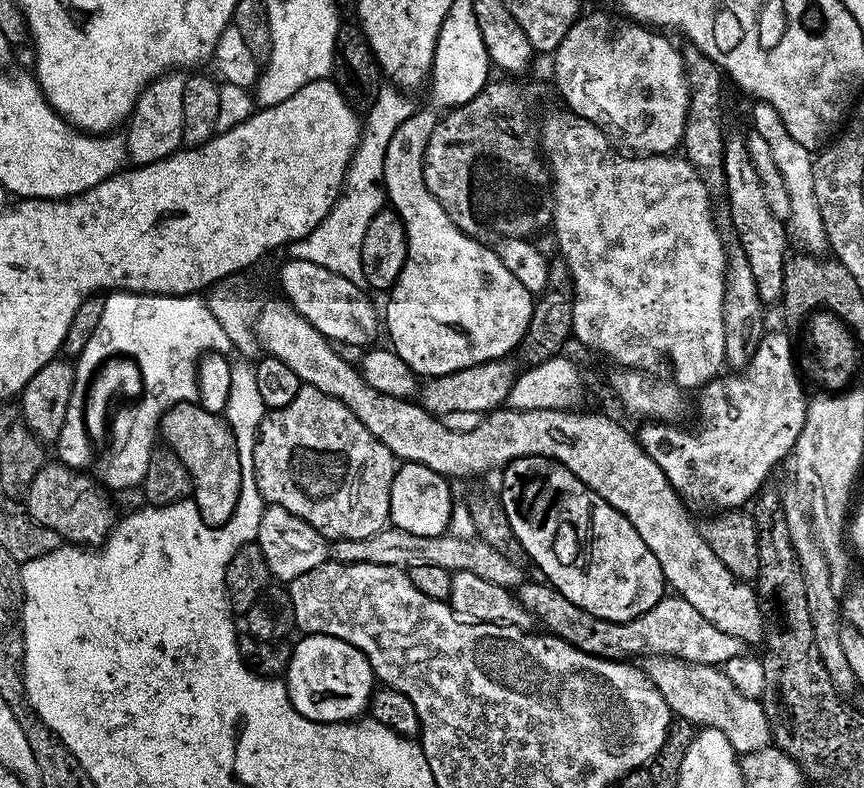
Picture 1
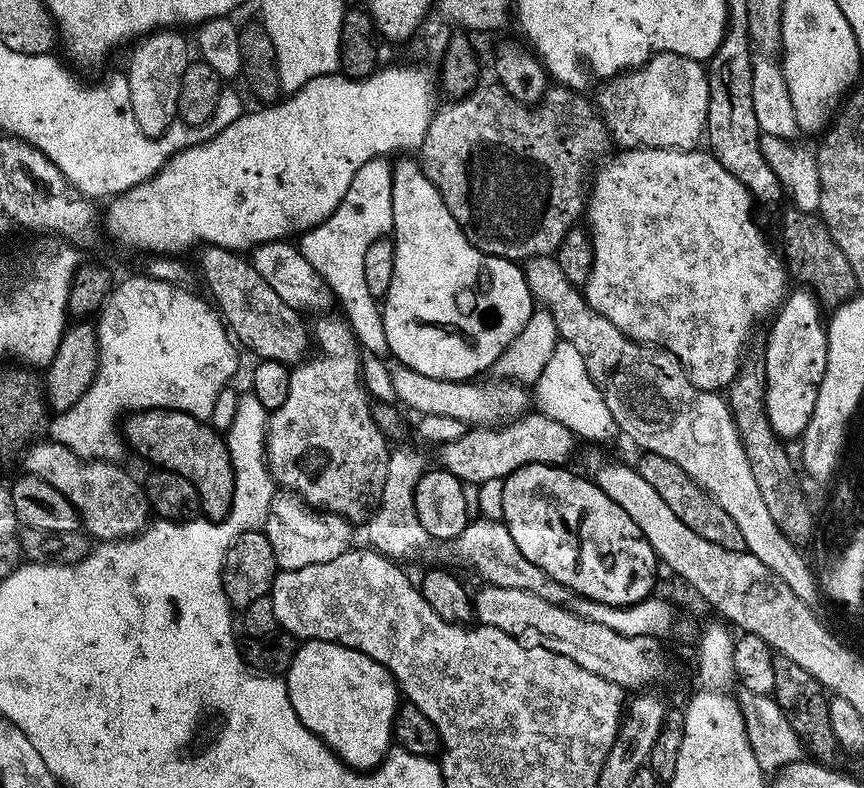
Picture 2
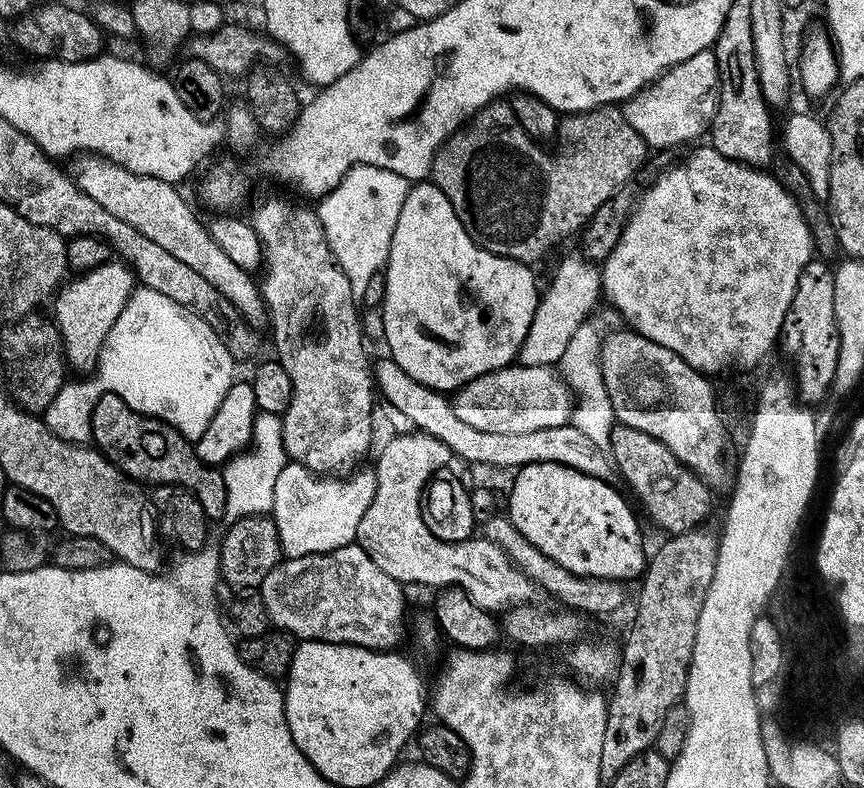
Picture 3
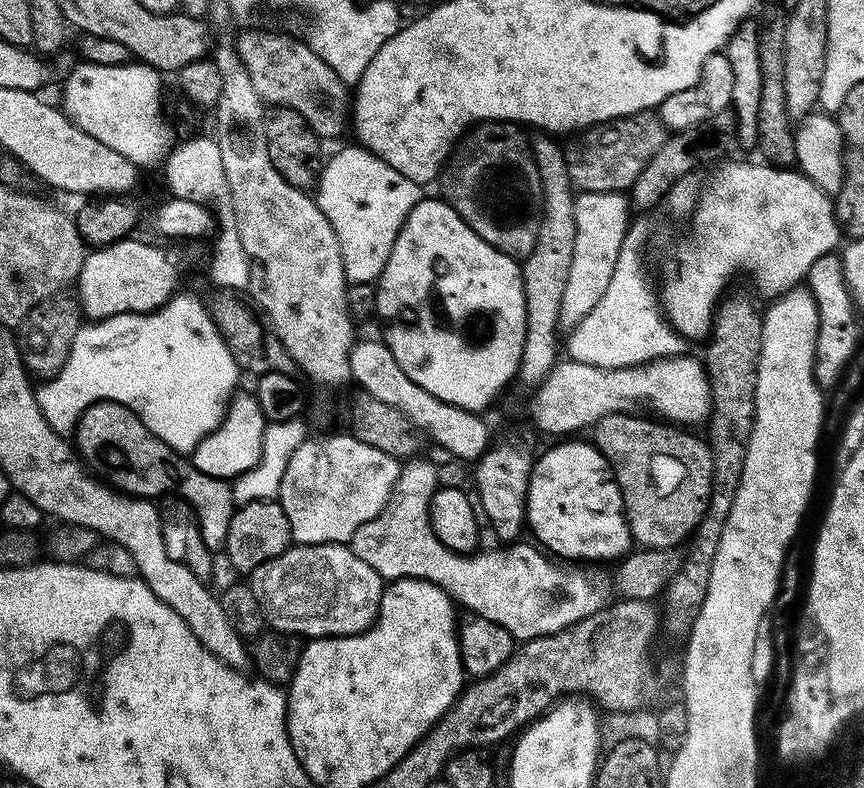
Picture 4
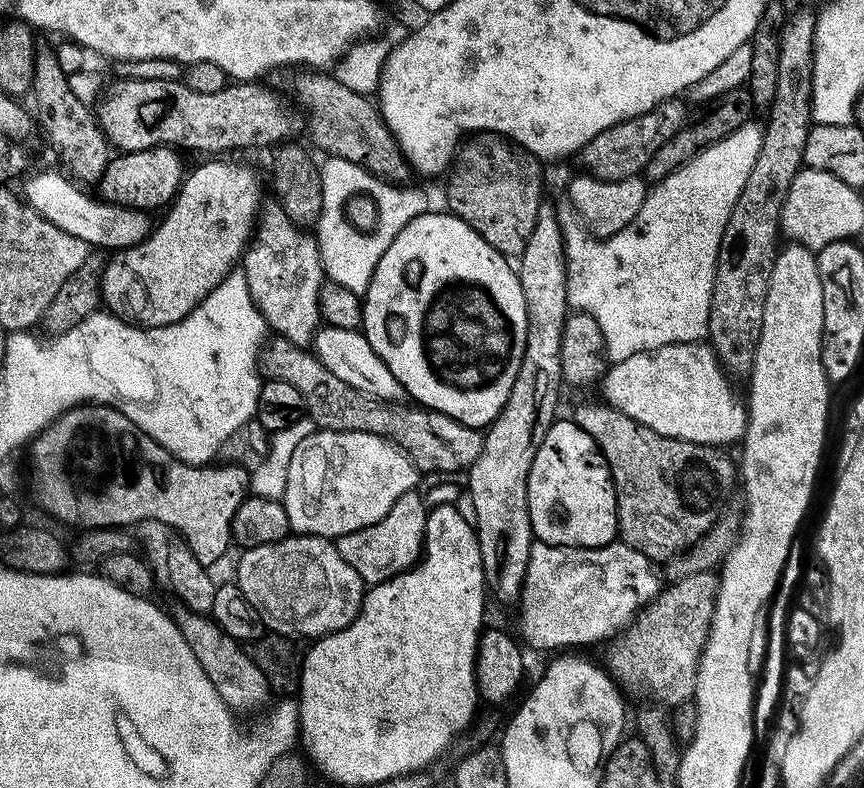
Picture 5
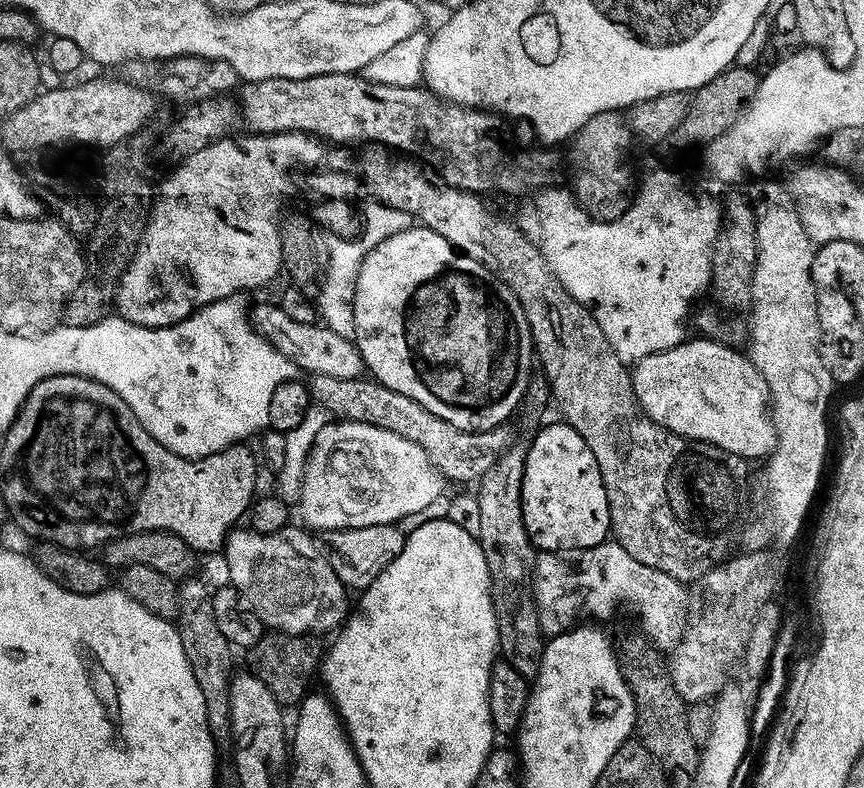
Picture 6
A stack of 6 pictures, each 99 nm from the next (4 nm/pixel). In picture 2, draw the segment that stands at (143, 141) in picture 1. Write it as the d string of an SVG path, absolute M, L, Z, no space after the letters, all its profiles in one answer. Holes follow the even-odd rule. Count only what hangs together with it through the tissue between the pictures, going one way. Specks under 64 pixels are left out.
M157 30L139 37L131 49L132 57L128 60L128 85L130 86L130 106L134 106L134 118L138 118L138 126L148 136L161 136L170 125L178 120L178 90L182 86L182 74L186 74L186 66L190 63L190 40L180 30Z

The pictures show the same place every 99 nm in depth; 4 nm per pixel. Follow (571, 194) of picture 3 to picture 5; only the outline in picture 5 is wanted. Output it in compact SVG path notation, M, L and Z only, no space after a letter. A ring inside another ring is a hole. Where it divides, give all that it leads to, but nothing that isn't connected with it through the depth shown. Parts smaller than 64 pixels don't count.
M680 98L664 100L641 116L632 116L629 120L623 120L599 132L582 150L584 164L588 167L585 169L602 180L625 180L627 176L640 176L650 158L654 158L658 146L674 138L674 134L678 134L678 130L689 119L690 113L684 109L683 103L685 101ZM476 134L469 140L472 141L457 151L446 176L447 207L490 242L494 250L518 258L526 250L526 242L538 222L541 161L499 134Z

